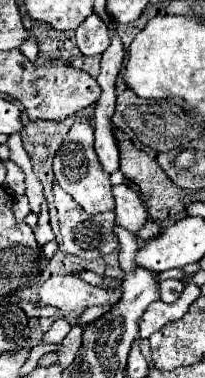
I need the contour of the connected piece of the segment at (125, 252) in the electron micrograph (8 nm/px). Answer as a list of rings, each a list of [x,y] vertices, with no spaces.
[[[113,225],[113,233],[117,235],[120,243],[119,262],[120,267],[127,273],[127,271],[133,271],[137,265],[133,263],[135,261],[135,251],[139,249],[139,243],[135,239],[133,233],[127,233],[125,229],[119,229],[119,225]]]

